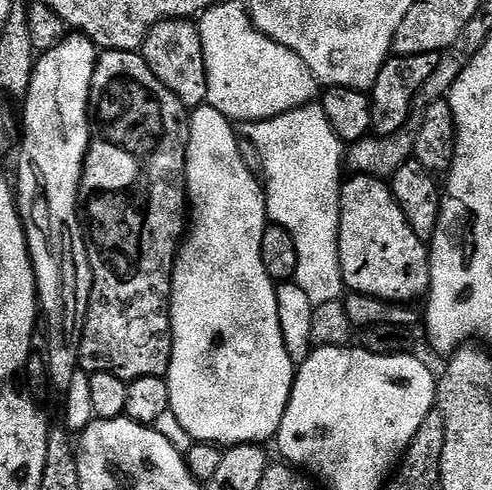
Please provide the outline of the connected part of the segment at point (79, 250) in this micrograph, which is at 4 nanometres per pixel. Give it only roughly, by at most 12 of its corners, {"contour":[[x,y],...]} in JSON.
{"contour":[[100,50],[36,60],[17,204],[50,384],[70,387],[95,276],[79,184]]}

